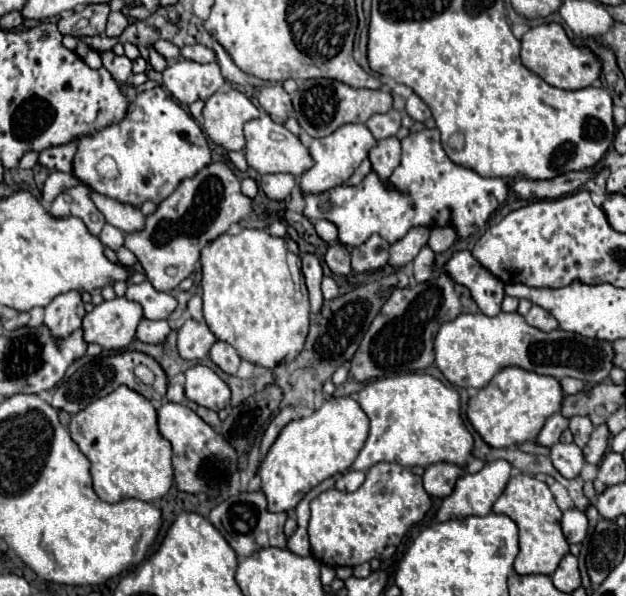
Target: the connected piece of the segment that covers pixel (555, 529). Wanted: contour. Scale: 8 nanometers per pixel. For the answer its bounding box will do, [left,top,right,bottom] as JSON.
[494,474,568,574]

